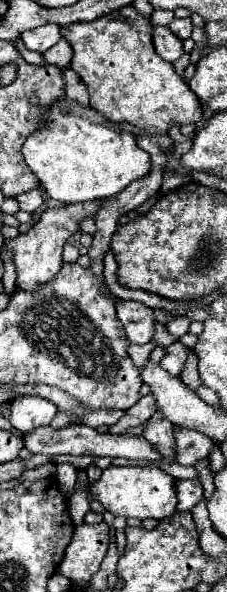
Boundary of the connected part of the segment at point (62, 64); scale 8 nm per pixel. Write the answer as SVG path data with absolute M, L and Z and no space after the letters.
M59 40L59 44L55 44L53 48L49 48L45 54L43 54L43 60L45 64L51 64L51 66L57 66L57 68L67 68L69 62L71 62L71 46L67 40Z

